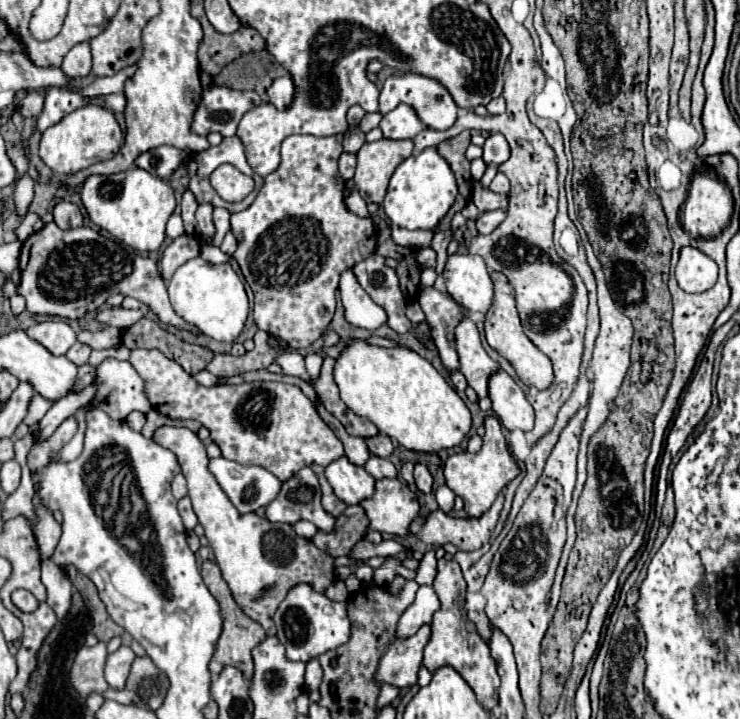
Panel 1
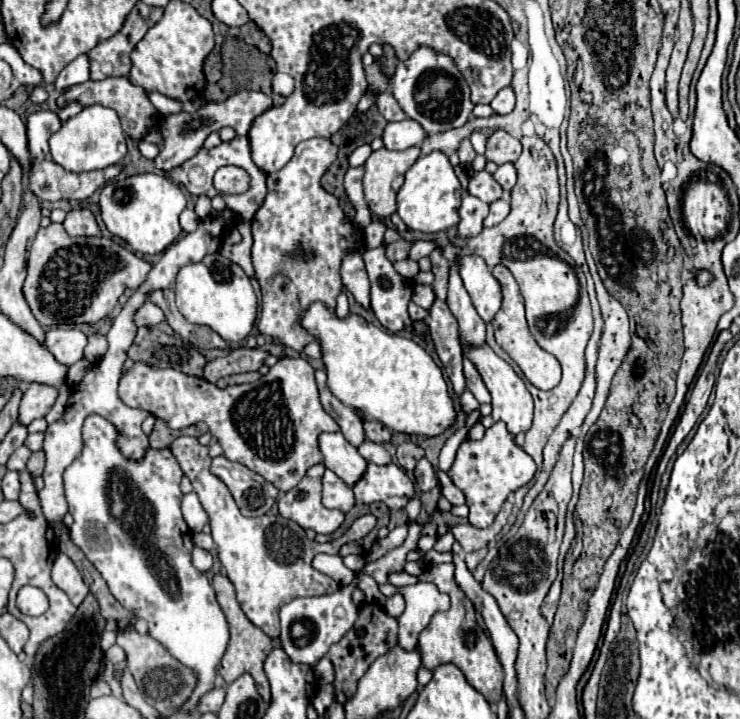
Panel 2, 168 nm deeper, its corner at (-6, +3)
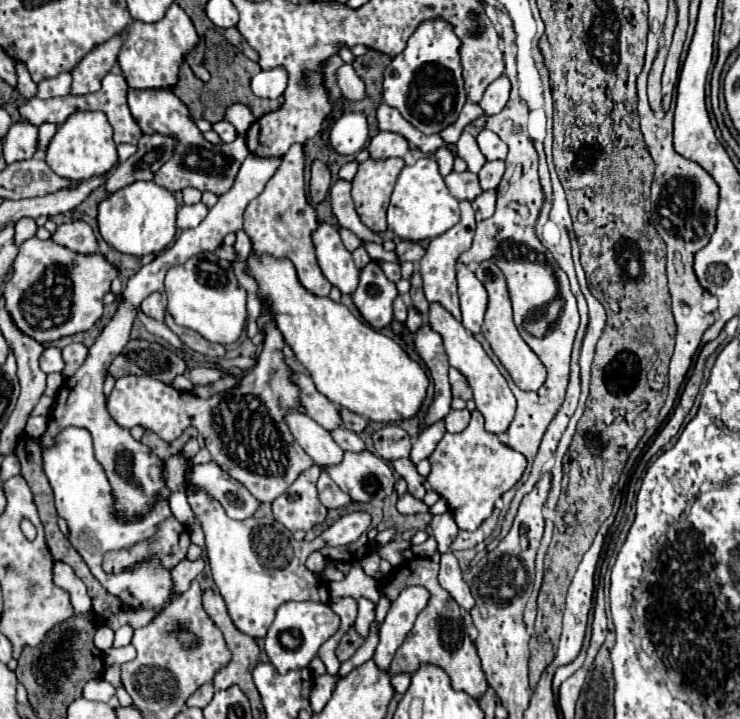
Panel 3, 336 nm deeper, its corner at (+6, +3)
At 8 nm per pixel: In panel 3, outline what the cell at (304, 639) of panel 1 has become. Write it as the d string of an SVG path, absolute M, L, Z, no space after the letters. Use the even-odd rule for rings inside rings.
M284 602L278 610L276 610L276 618L272 622L272 626L268 628L268 636L266 636L266 654L270 658L270 662L276 666L276 670L280 670L280 674L286 674L288 670L298 670L298 668L306 668L310 664L310 660L318 654L318 648L332 638L340 628L340 618L338 614L322 602ZM288 634L294 638L294 646L284 644L282 636Z

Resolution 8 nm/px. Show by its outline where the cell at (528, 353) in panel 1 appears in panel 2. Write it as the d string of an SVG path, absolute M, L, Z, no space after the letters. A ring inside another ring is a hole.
M498 264L498 266L494 266L492 274L500 282L502 296L504 296L502 298L502 308L498 310L496 318L492 320L496 342L520 366L522 374L528 378L528 382L532 386L536 386L540 390L552 390L560 382L560 364L558 364L558 360L552 354L548 354L546 350L542 350L536 344L536 340L532 338L532 334L528 330L528 324L526 324L526 318L524 318L524 298L522 298L520 290L518 290L518 284L516 284L512 272L506 266Z

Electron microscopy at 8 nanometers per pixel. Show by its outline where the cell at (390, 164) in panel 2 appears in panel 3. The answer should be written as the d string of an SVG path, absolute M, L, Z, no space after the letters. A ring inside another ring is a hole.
M368 158L358 166L358 172L352 180L356 212L360 220L374 232L386 230L386 208L402 166L402 158Z

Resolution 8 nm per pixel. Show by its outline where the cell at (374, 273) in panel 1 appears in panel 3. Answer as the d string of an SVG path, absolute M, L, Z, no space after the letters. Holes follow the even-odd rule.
M370 260L360 270L360 284L352 294L352 300L362 318L376 330L388 326L394 320L392 302L396 296L396 284L384 276L378 262Z

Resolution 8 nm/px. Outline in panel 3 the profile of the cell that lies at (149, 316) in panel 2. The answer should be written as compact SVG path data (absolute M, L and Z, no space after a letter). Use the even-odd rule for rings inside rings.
M156 292L156 294L150 294L150 296L140 304L140 310L142 310L146 316L158 320L158 322L164 320L164 306L162 306L162 302L160 302L160 294L158 294L158 292Z

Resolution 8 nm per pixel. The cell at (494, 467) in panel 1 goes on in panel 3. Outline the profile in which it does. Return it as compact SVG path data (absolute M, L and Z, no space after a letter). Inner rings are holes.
M472 412L468 428L460 434L446 432L432 452L428 482L442 498L446 498L450 512L460 530L476 530L494 510L494 502L510 490L524 474L526 458L502 444L496 434L484 430L484 418L480 412Z

